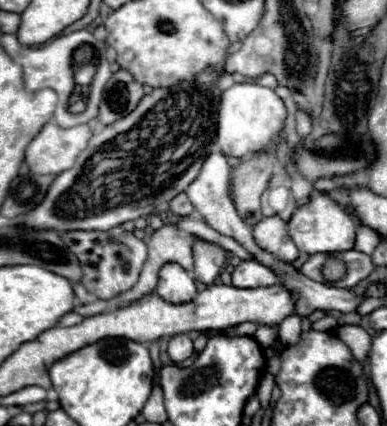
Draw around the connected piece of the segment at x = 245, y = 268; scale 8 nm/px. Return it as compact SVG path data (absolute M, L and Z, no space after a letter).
M243 260L233 270L233 286L237 288L261 288L277 284L277 274L255 260Z

